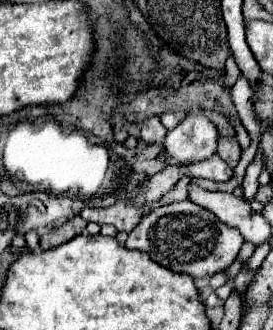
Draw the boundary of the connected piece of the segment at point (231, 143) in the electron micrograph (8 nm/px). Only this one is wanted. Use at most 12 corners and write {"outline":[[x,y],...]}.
{"outline":[[219,136],[217,154],[235,168],[241,158],[237,138]]}

